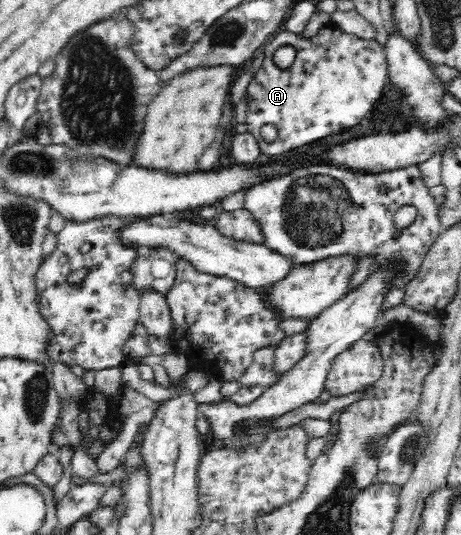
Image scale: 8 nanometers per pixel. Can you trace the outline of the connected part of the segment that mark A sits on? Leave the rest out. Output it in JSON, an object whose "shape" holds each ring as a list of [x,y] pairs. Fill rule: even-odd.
{"shape":[[[326,24],[311,38],[301,37],[298,34],[279,30],[264,46],[263,63],[259,71],[254,74],[245,93],[249,95],[249,104],[246,117],[247,132],[253,134],[259,147],[268,156],[280,156],[300,146],[312,145],[314,140],[331,138],[331,135],[340,133],[359,124],[360,120],[371,112],[374,102],[387,93],[388,67],[385,48],[378,42],[365,42],[355,35],[344,33],[333,24]],[[281,46],[295,48],[295,61],[287,69],[281,69],[274,63],[274,52]],[[264,124],[274,124],[278,136],[274,142],[266,142],[260,135],[260,128]]]}

